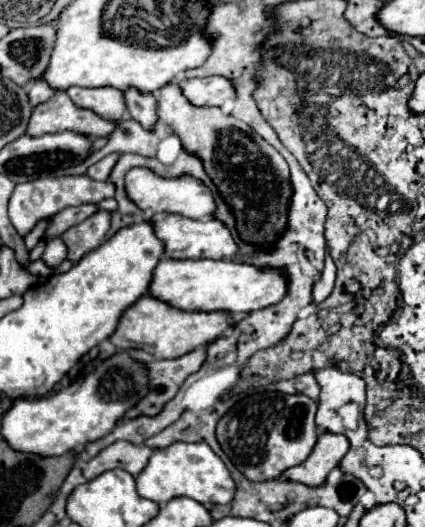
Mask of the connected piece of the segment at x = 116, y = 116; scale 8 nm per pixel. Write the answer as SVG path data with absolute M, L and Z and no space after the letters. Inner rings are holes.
M72 87L72 89L68 89L68 95L78 107L90 109L96 115L100 115L102 119L108 119L114 123L120 123L124 111L126 111L124 95L120 91L116 91L114 87L100 87L100 89Z

